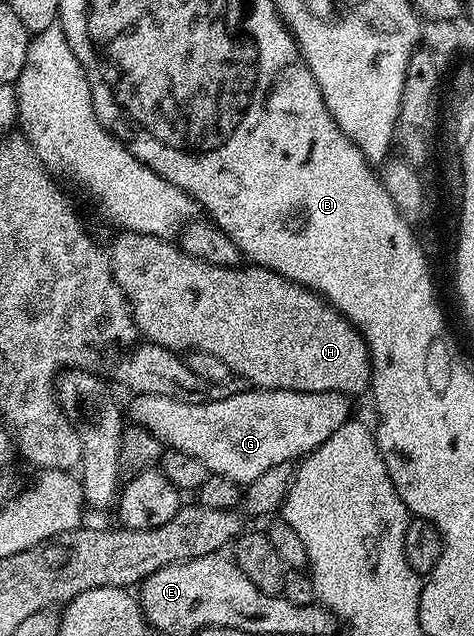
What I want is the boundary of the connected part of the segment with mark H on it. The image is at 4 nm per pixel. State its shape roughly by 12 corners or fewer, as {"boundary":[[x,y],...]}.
{"boundary":[[124,230],[138,334],[264,391],[356,397],[363,334],[264,267]]}

